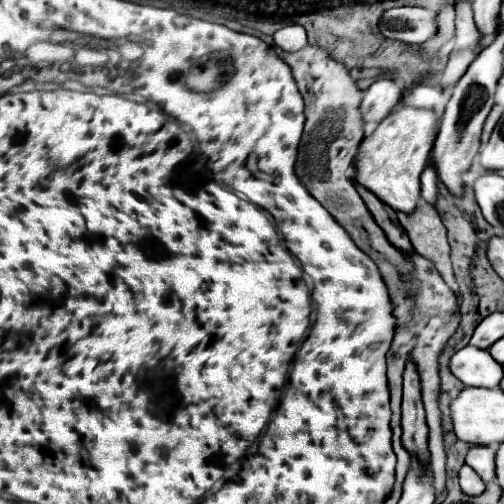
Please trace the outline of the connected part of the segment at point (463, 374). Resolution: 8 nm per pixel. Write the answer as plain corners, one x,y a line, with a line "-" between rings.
465,346
453,354
449,368
465,386
495,388
503,378
503,368
497,364
487,350

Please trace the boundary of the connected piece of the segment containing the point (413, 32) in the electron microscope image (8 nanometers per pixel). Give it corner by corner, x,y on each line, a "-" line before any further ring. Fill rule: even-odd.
405,6
391,8
381,16
379,30
383,36
401,40
405,44
421,44
437,32
435,16
425,8

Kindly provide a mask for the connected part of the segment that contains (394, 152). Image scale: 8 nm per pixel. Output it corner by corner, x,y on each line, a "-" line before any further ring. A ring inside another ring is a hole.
397,108
373,134
365,136
361,148
351,164
351,180
373,192
383,204
391,206
395,212
411,214
421,198
419,176
429,160
435,136
439,130
439,116
433,110
423,108

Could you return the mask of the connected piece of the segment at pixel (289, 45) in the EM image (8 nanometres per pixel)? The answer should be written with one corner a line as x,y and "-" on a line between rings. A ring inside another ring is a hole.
291,24
291,26
285,26
275,32
275,44
281,46
285,52
297,52
303,46
307,46
307,34
305,34
303,26

